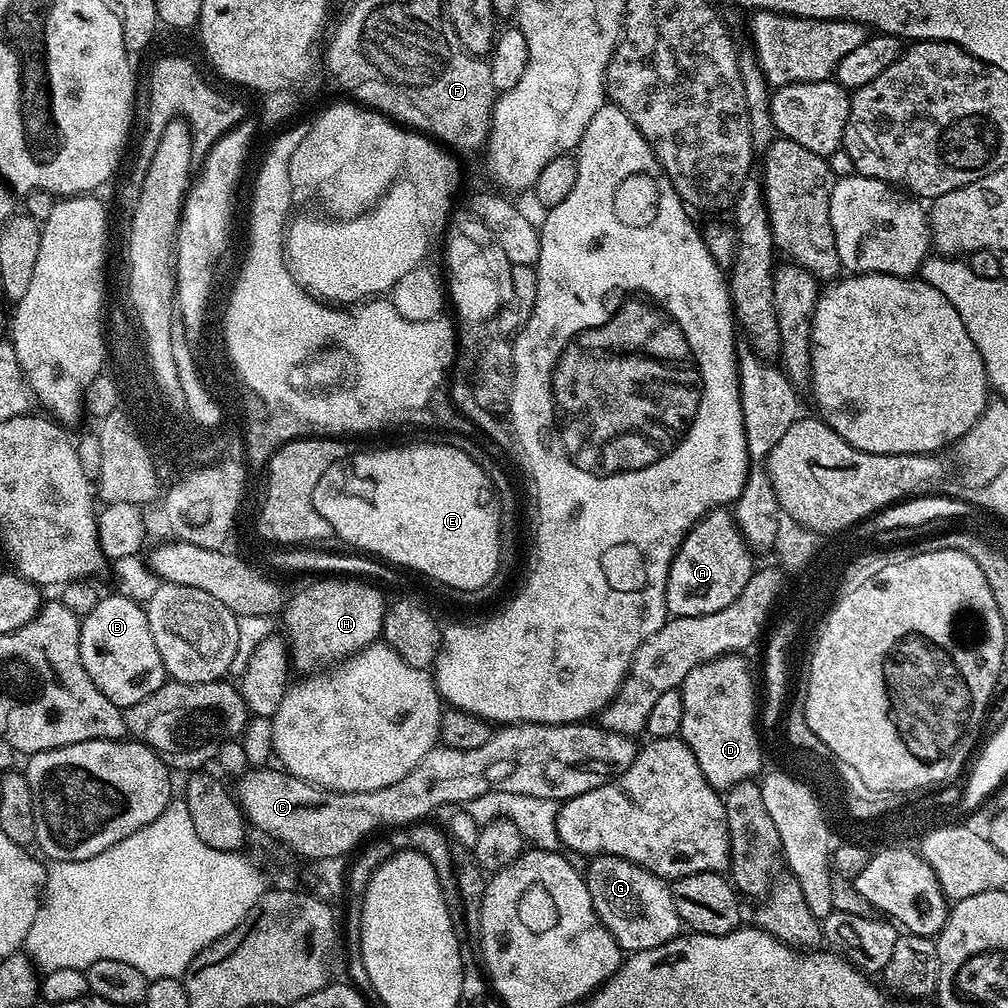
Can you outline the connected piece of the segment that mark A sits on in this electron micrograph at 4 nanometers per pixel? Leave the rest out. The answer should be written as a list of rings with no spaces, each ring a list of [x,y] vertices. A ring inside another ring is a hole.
[[[727,507],[714,508],[703,520],[694,525],[688,531],[676,556],[672,559],[672,565],[668,571],[668,602],[671,605],[670,612],[673,617],[708,615],[712,611],[722,610],[727,607],[734,598],[741,594],[746,582],[754,571],[753,553],[747,544],[744,543],[744,536],[736,524],[735,515]]]

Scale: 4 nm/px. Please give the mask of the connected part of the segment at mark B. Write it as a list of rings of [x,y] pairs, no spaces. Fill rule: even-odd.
[[[119,594],[105,595],[98,606],[81,619],[80,661],[82,666],[86,666],[86,674],[90,674],[94,686],[98,686],[98,690],[102,690],[102,694],[122,710],[134,706],[134,702],[142,702],[142,698],[154,694],[154,690],[166,682],[164,663],[158,654],[158,646],[154,646],[154,634],[150,634],[147,611],[131,598]]]

